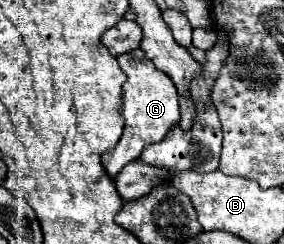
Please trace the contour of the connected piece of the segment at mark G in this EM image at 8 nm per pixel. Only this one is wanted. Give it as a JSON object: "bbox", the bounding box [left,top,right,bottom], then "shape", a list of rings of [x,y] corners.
{"bbox":[102,49,180,177],"shape":[[[136,49],[136,51],[124,53],[118,57],[118,63],[128,77],[124,83],[122,105],[120,105],[120,113],[122,113],[126,125],[124,125],[124,133],[122,133],[118,145],[112,149],[112,153],[108,151],[102,155],[102,165],[110,177],[116,177],[126,163],[140,157],[140,153],[144,151],[146,145],[160,143],[164,139],[164,135],[180,123],[176,87],[172,85],[168,75],[158,71],[152,65],[152,61],[148,61],[148,57],[144,57],[144,51]]]}

